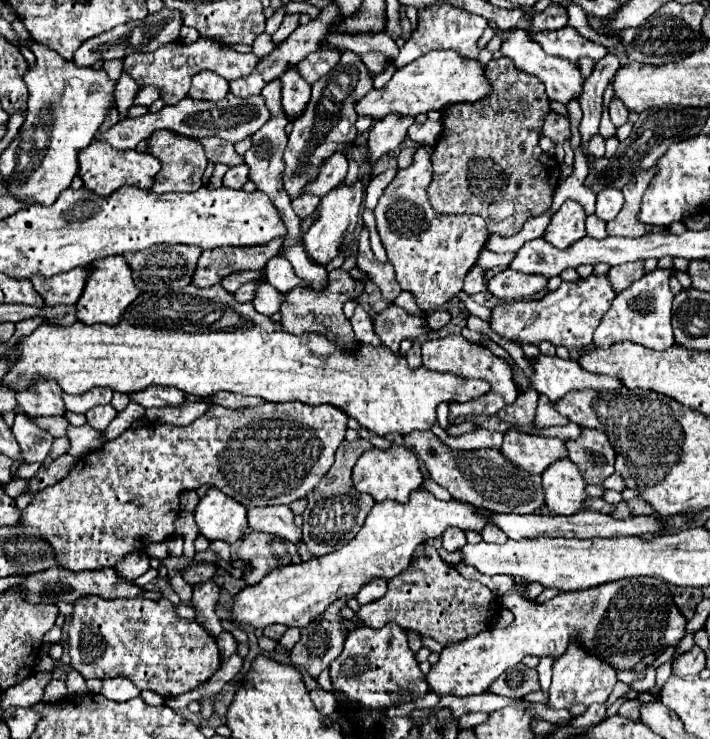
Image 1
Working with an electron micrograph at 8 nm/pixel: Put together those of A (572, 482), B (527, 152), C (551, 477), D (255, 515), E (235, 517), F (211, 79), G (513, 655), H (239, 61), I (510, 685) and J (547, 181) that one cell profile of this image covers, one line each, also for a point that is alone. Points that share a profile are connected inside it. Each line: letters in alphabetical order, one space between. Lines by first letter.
A C
B J
D
E
F
G
H
I

